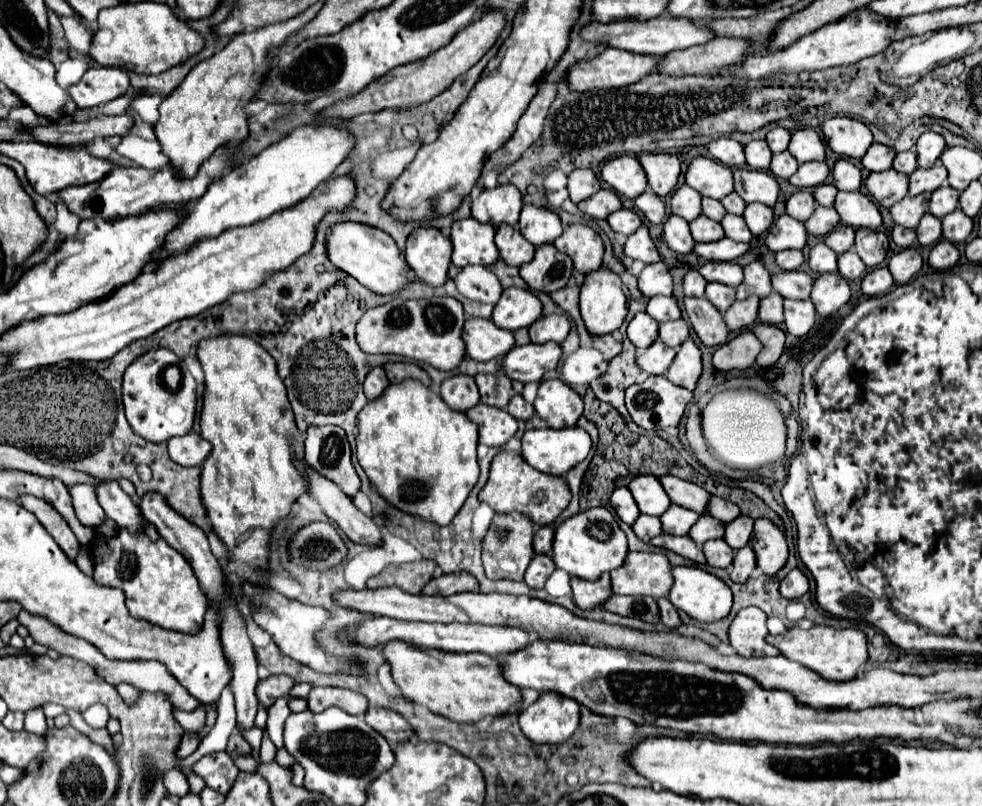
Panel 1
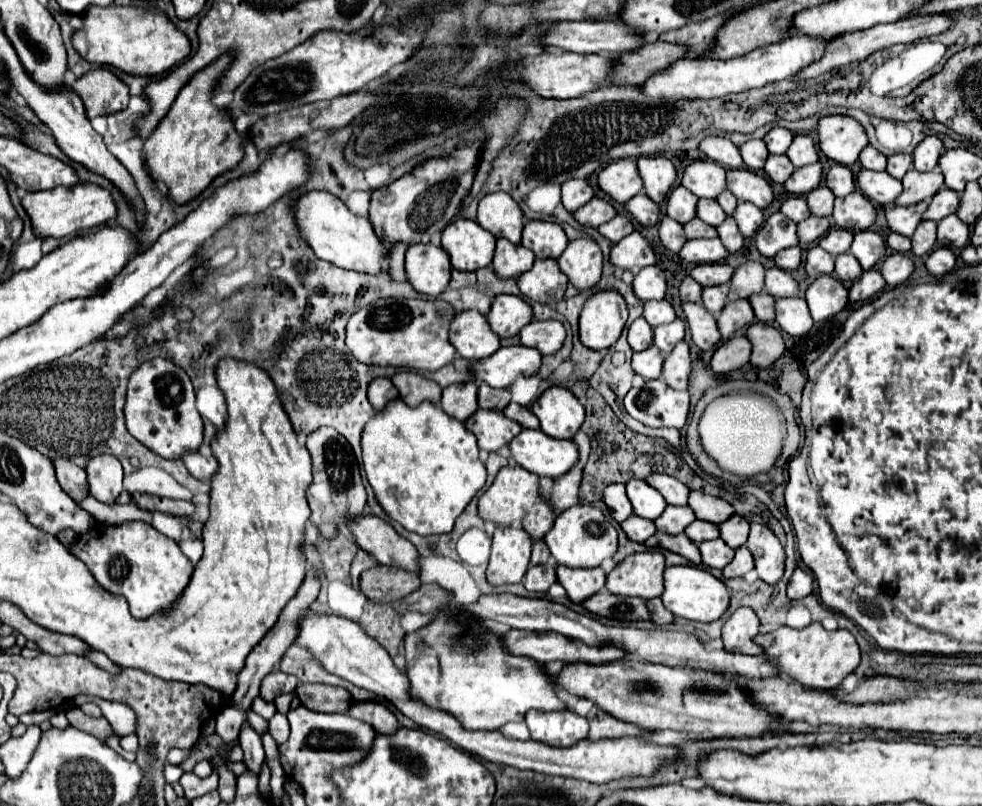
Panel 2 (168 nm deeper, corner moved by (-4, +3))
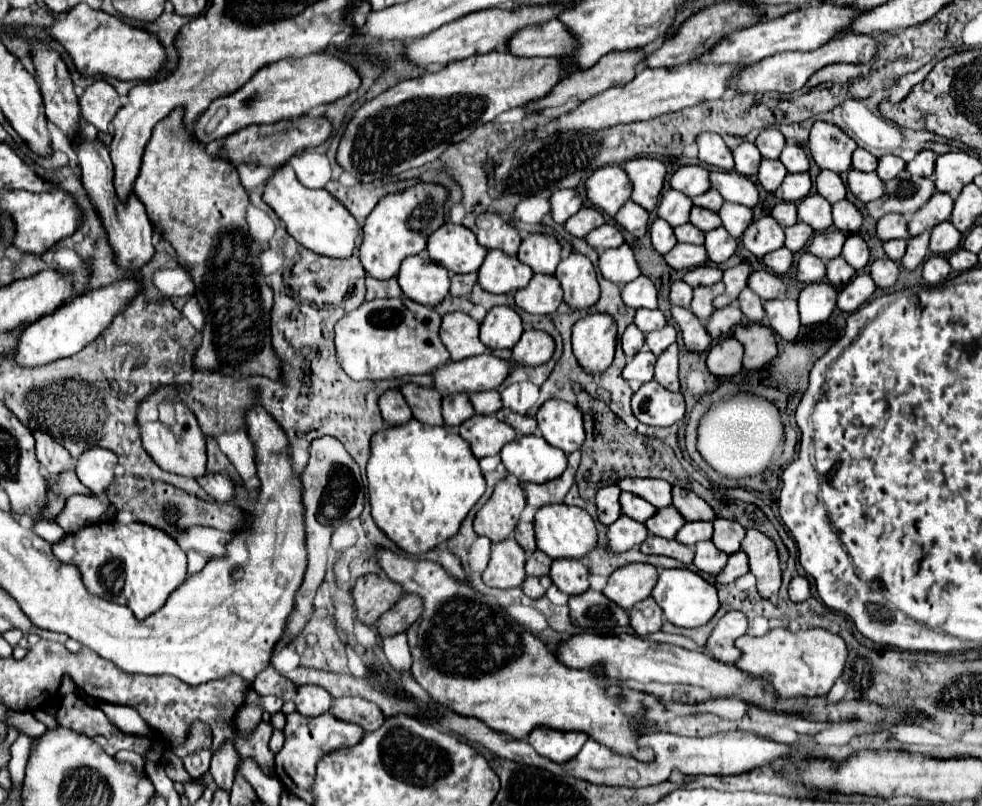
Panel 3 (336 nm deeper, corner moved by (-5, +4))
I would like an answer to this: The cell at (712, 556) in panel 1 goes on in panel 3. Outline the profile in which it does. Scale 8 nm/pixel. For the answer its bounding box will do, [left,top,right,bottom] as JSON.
[694,540,728,574]

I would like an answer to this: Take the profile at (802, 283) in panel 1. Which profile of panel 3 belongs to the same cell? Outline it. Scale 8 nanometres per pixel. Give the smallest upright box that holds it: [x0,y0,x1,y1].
[748,270,786,300]

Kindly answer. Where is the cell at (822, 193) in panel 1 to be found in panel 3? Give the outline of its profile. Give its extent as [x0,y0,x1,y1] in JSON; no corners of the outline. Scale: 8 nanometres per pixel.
[798,194,832,232]

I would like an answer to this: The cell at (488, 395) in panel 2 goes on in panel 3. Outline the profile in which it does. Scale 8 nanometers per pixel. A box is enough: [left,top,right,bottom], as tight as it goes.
[470,390,502,414]

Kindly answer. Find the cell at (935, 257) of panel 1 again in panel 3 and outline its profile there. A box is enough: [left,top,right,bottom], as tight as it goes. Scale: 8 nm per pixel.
[922,256,950,284]

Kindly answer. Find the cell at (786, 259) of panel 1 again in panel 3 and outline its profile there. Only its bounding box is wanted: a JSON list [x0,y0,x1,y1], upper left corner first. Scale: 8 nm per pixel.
[762,246,794,274]

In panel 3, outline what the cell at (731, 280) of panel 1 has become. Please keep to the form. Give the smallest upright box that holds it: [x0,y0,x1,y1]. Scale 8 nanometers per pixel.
[684,264,722,288]

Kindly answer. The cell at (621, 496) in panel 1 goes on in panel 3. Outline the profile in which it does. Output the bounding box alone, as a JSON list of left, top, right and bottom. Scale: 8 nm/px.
[596,484,622,526]

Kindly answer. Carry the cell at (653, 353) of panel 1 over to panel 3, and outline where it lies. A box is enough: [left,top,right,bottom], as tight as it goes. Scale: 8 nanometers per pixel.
[622,350,656,382]

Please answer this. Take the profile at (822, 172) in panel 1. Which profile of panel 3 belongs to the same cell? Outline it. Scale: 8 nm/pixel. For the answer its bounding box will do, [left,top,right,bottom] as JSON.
[774,172,812,202]

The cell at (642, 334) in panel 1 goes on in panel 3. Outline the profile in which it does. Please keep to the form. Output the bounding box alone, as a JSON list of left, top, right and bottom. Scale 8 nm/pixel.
[622,324,646,360]

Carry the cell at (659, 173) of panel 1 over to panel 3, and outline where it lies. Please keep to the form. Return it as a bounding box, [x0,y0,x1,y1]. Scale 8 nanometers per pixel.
[624,158,666,212]

